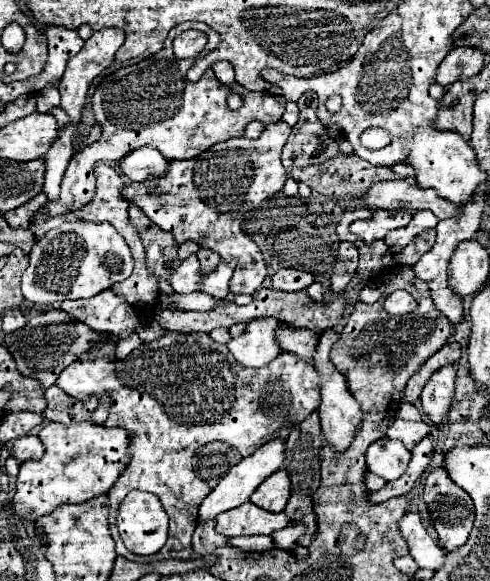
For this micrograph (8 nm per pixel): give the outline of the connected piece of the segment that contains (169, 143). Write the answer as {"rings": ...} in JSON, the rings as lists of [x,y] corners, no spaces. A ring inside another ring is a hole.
{"rings":[[[185,21],[169,31],[165,45],[159,53],[139,63],[121,67],[105,81],[101,81],[101,85],[93,95],[93,113],[97,123],[103,127],[101,141],[83,147],[83,151],[73,155],[61,183],[59,201],[45,205],[47,215],[63,215],[69,211],[77,211],[93,201],[95,197],[93,167],[97,161],[119,161],[127,153],[145,145],[159,149],[167,157],[167,161],[193,159],[219,141],[227,141],[231,137],[243,137],[245,127],[251,121],[261,121],[263,125],[281,121],[281,115],[287,105],[285,97],[275,97],[265,91],[253,93],[237,83],[223,85],[217,81],[211,69],[207,69],[197,83],[187,81],[187,71],[195,63],[195,59],[177,59],[171,47],[175,35],[187,29],[195,29],[207,35],[205,49],[215,49],[219,45],[219,33],[215,33],[209,25]],[[231,93],[243,97],[243,105],[237,111],[231,111],[227,107],[227,97]]]}

